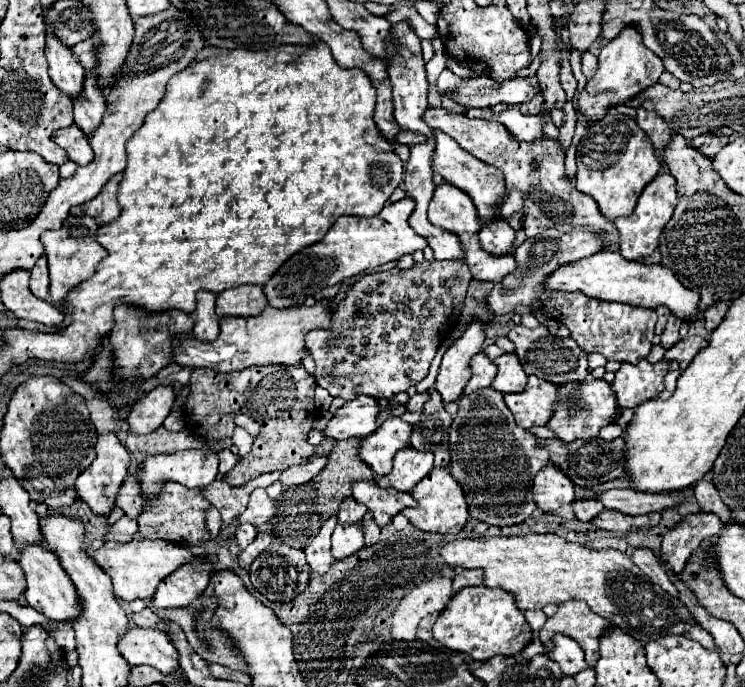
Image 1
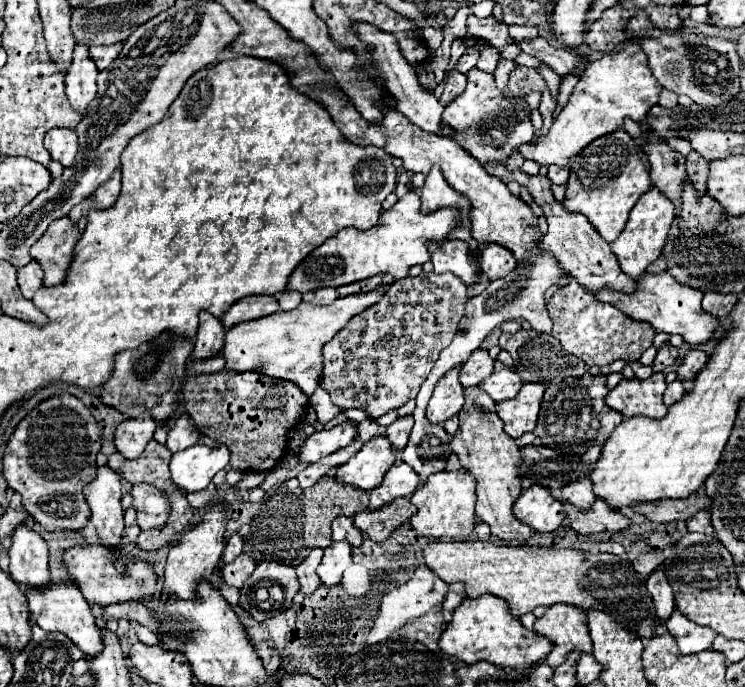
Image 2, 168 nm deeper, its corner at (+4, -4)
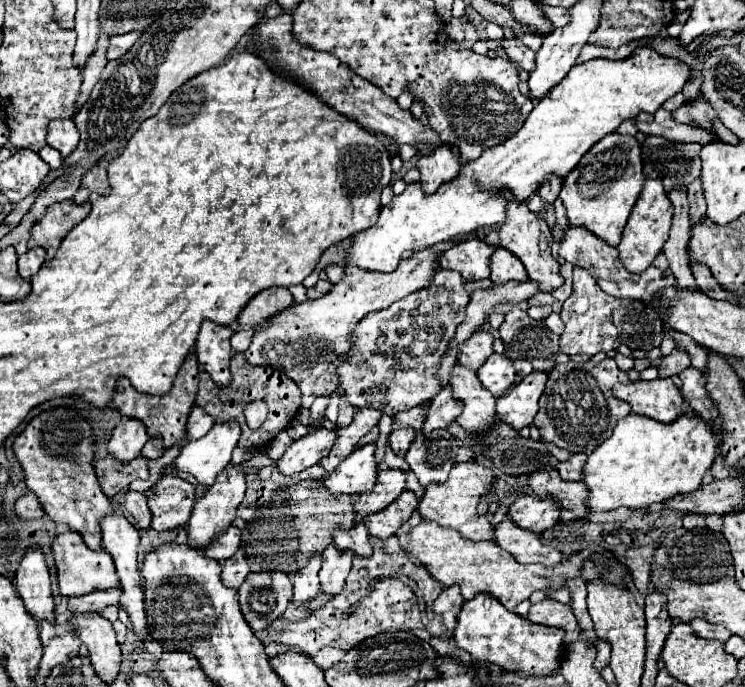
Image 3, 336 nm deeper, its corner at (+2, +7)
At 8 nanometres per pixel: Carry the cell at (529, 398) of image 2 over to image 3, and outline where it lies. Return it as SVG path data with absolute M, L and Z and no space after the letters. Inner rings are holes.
M532 371L526 375L520 385L496 401L496 417L516 431L532 425L546 379L548 375L544 371Z

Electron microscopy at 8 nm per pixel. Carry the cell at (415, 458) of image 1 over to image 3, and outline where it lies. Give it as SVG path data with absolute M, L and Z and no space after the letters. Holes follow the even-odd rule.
M380 469L374 491L358 497L354 503L354 513L362 521L366 515L386 509L402 491L406 491L406 473L398 469Z

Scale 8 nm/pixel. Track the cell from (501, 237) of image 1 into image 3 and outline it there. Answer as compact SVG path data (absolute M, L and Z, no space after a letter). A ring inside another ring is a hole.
M496 249L496 253L492 255L490 267L492 267L492 275L490 275L492 285L504 285L508 281L524 283L528 277L518 257L514 257L512 253L506 253L506 249Z

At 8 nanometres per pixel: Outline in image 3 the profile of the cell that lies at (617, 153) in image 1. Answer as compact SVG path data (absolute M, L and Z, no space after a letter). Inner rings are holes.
M610 133L598 141L598 145L594 145L594 149L582 157L578 169L566 177L560 199L566 207L566 215L572 227L584 227L606 241L610 247L618 247L622 229L642 191L642 185L644 177L638 141L628 135Z

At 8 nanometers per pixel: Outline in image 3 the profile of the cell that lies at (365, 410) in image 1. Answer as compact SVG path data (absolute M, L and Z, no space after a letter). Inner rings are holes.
M318 429L314 433L308 433L306 437L294 441L288 447L288 451L276 463L276 469L282 475L290 477L312 465L318 465L320 459L328 457L328 453L334 445L334 437L336 437L336 431L328 431L328 429Z

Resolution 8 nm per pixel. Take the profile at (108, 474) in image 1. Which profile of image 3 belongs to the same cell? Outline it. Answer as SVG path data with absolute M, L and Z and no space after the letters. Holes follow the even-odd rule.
M114 511L110 517L104 517L100 521L102 527L102 547L110 553L110 557L114 559L116 565L116 573L120 579L120 589L122 589L122 597L120 597L120 607L128 613L130 623L134 633L138 635L140 641L146 641L148 637L148 623L146 623L146 613L144 613L144 591L142 591L142 577L140 577L140 569L138 569L138 545L140 545L140 535L138 529L132 527L126 517L122 515L122 511Z

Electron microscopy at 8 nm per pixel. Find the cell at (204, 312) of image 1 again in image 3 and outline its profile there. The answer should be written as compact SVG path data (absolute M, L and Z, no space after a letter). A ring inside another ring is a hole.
M204 321L196 339L196 359L200 367L206 373L210 373L212 381L218 387L230 385L230 357L232 357L230 337L232 337L230 327Z

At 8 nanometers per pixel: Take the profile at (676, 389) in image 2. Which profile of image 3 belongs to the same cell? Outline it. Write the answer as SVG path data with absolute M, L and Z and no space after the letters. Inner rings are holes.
M690 367L686 371L680 373L682 379L682 397L686 399L686 403L704 419L718 419L718 407L712 401L712 397L706 391L706 379L702 373L698 373L698 369Z

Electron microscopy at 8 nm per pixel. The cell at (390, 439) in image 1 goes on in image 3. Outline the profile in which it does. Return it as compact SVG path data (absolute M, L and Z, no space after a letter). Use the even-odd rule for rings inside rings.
M364 445L352 451L328 477L322 485L332 495L360 495L372 491L376 481L378 465L374 461L374 445Z

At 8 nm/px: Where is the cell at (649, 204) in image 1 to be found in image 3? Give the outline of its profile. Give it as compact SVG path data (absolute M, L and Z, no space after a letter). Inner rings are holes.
M646 179L644 189L630 213L630 219L624 227L622 233L622 241L618 245L618 253L620 253L620 261L622 265L630 271L630 273L642 273L644 269L648 269L654 261L654 257L662 251L668 231L670 231L670 223L672 223L672 203L666 197L664 189L662 189L662 181L650 181Z

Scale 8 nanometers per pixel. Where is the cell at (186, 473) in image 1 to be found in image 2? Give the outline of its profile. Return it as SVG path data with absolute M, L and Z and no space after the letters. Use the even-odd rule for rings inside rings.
M202 444L190 446L182 452L172 454L170 460L170 472L172 480L184 490L184 492L198 492L206 488L214 474L222 470L230 460L230 450L220 444L216 448L208 448Z

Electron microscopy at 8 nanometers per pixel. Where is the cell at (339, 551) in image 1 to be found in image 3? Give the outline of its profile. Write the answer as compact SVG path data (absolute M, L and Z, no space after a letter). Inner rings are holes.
M332 545L322 553L320 583L326 595L338 595L346 583L348 571L352 567L352 553L338 553Z

